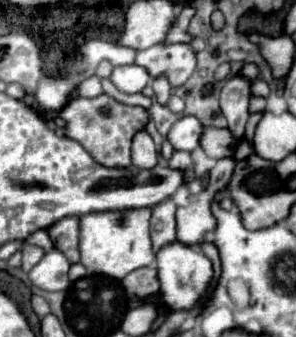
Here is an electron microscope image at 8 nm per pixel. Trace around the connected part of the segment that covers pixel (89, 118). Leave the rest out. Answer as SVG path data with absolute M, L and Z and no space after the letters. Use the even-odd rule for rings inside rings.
M106 93L84 99L72 99L62 111L60 117L66 121L66 137L78 141L98 163L106 167L130 167L130 145L132 135L146 127L148 113L142 107L130 107L114 101ZM106 111L106 113L104 113Z

